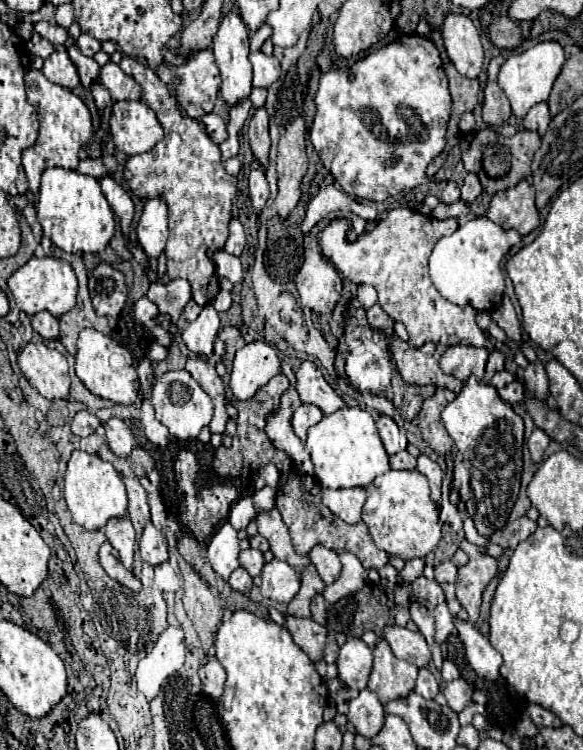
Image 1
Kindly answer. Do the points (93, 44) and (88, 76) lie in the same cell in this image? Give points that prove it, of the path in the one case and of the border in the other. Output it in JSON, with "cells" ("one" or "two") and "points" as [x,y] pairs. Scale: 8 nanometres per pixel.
{"cells":"two","points":[[72,42],[74,44],[77,44],[77,47],[79,47],[83,55],[86,55],[87,57],[94,57]]}

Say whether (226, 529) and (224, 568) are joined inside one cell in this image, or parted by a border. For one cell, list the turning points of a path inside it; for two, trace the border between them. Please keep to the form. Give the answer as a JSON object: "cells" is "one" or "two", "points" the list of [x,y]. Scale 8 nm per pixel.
{"cells":"one","points":[[222,549]]}

